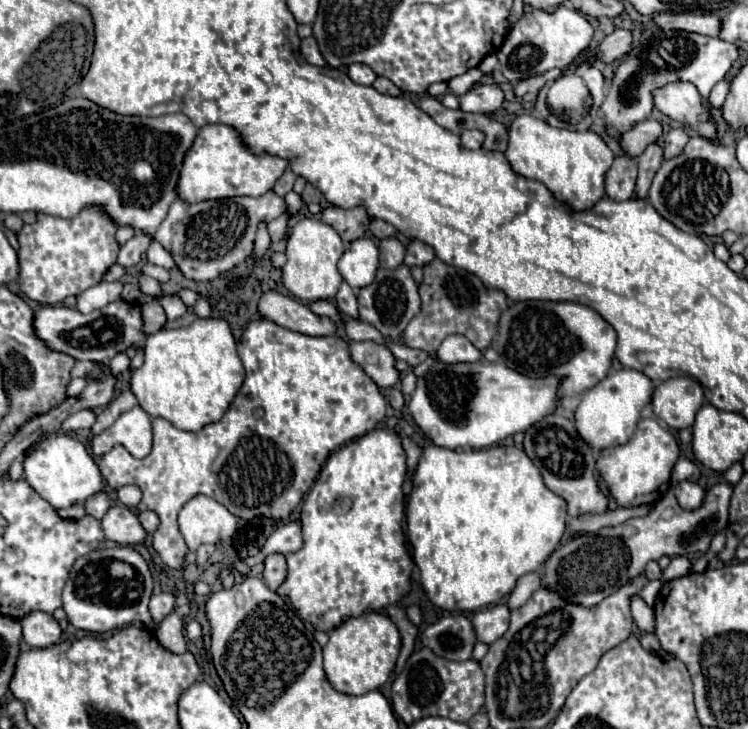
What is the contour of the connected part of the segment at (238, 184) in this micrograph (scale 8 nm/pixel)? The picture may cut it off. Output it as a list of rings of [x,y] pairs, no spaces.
[[[208,124],[198,130],[194,144],[184,156],[176,192],[178,198],[186,204],[232,196],[262,196],[272,190],[274,182],[284,174],[286,168],[288,162],[284,158],[274,158],[270,154],[252,154],[242,142],[242,136],[232,126]]]

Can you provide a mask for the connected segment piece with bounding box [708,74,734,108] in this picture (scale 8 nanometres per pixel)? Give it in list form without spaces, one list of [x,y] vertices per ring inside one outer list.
[[[728,74],[724,80],[720,80],[714,88],[712,88],[712,92],[710,92],[710,98],[708,98],[708,102],[710,102],[710,106],[712,108],[720,108],[722,104],[724,104],[724,98],[726,98],[726,94],[728,94],[728,90],[730,90],[730,82],[732,82],[732,74]]]

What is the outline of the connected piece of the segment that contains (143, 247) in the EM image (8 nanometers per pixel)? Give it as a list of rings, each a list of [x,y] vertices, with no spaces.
[[[138,232],[134,238],[130,238],[122,248],[120,248],[120,254],[118,254],[118,264],[124,266],[124,268],[132,268],[132,266],[138,266],[142,262],[142,256],[146,254],[148,246],[150,246],[150,238],[148,234],[144,232]]]

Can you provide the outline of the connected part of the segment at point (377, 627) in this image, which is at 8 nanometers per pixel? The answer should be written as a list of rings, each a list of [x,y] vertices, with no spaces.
[[[364,612],[360,618],[348,618],[336,630],[330,632],[330,640],[324,646],[324,672],[330,684],[344,694],[366,694],[380,688],[392,674],[396,658],[400,654],[400,632],[396,624],[382,612]]]

